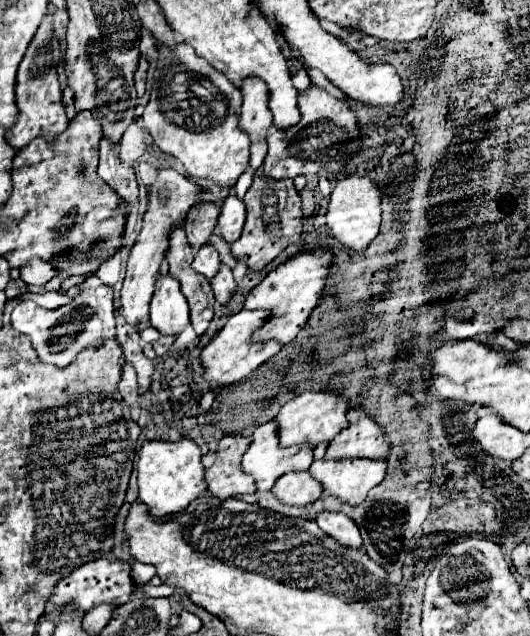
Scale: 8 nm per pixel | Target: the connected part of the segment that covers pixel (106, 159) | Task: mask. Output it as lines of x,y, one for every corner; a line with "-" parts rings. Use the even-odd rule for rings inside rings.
108,139
100,141
100,165
98,175
104,179
126,203
126,213
132,211
132,207
138,203
138,183
132,167
126,167
118,157
120,145
110,143

